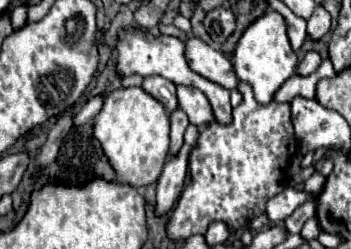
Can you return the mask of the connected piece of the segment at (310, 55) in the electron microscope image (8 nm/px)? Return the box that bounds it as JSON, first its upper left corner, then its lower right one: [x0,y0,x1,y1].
[298,50,322,76]

